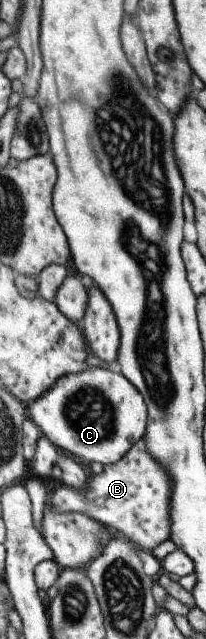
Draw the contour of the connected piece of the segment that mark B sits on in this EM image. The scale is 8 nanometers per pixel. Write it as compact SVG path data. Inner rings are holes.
M143 435L137 443L129 448L129 451L115 463L103 466L101 473L87 472L87 483L81 491L67 487L60 482L55 482L51 488L53 495L49 497L49 503L53 509L57 511L73 511L79 512L99 521L103 526L117 535L125 538L136 547L143 547L143 549L153 549L159 543L169 539L169 493L171 493L171 485L169 485L169 477L167 473L153 461L153 457L147 453L145 449L145 441Z

